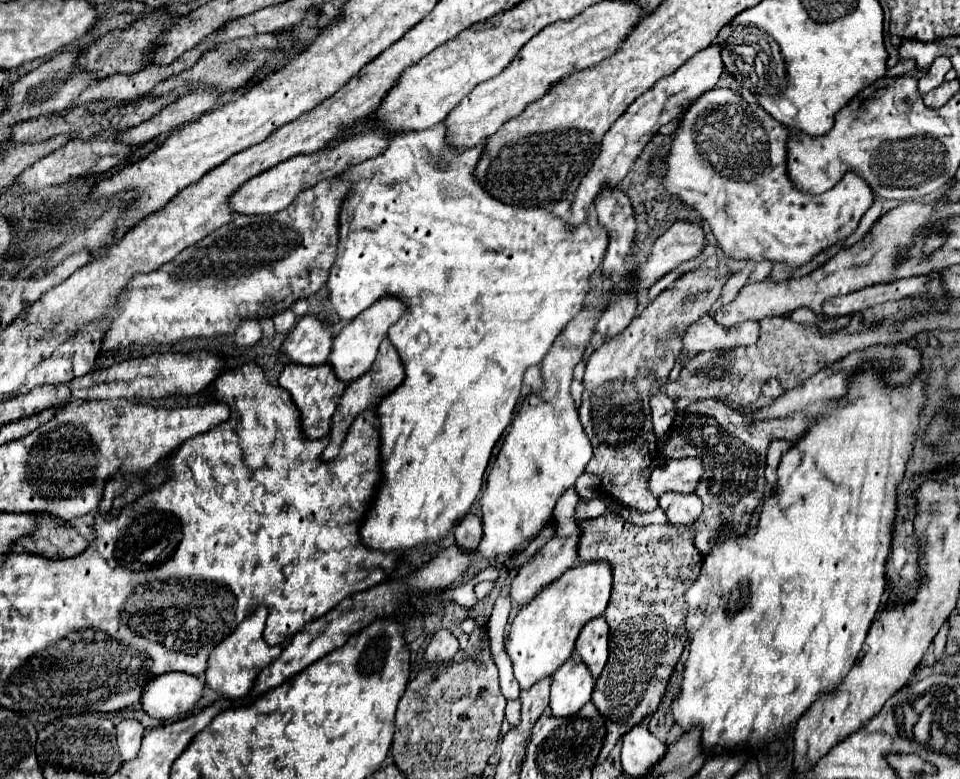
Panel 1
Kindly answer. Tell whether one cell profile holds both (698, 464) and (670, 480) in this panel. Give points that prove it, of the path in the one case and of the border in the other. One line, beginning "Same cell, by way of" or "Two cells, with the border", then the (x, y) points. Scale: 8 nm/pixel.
Same cell, by way of (672, 474)

